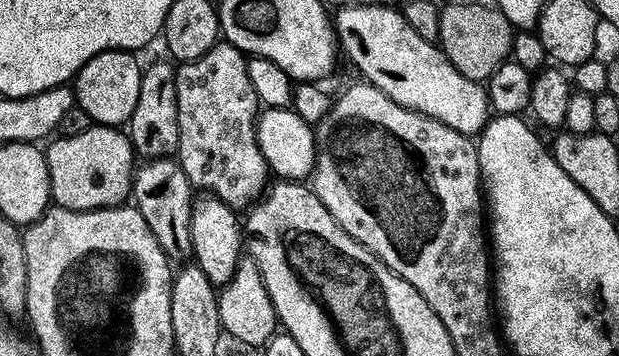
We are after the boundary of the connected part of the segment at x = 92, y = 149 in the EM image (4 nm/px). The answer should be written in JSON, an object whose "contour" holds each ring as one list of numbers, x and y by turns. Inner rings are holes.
{"contour":[[92,125,76,136,52,138,46,144,45,154,54,206,92,211,128,202,137,170,137,154,126,130,118,126]]}

